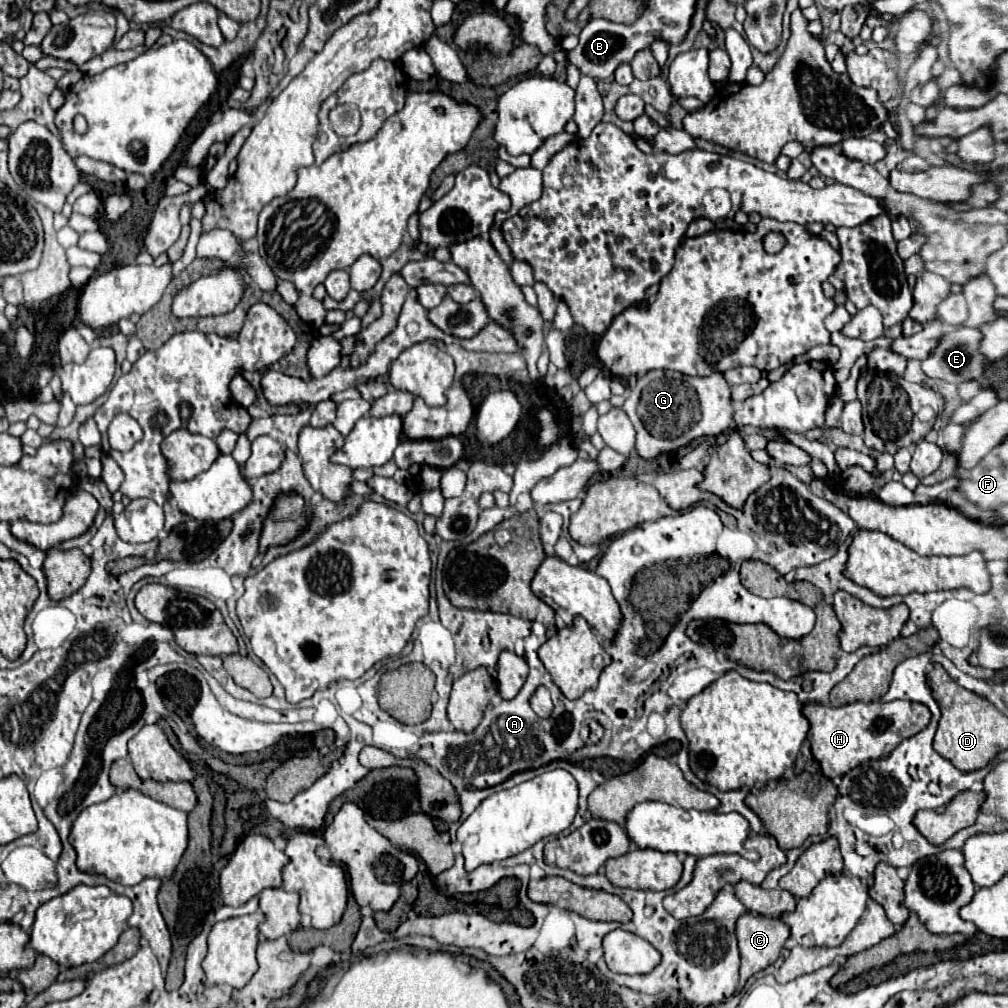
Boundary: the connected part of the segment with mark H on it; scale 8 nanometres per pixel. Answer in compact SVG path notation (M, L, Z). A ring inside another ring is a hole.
M871 701L871 703L849 703L845 707L825 707L819 703L803 705L803 715L809 721L809 743L811 753L819 761L825 777L833 779L845 775L857 765L887 757L903 739L919 733L931 721L931 713L923 703L915 701Z

